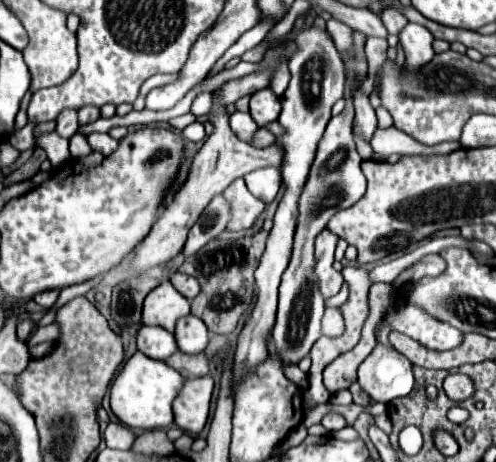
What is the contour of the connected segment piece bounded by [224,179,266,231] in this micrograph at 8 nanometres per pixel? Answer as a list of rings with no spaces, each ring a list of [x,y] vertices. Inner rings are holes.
[[[236,179],[226,191],[224,195],[228,197],[230,205],[232,205],[232,221],[228,223],[228,231],[240,231],[240,229],[250,229],[252,223],[256,221],[256,217],[264,211],[264,203],[260,199],[256,199],[246,183],[242,179]]]

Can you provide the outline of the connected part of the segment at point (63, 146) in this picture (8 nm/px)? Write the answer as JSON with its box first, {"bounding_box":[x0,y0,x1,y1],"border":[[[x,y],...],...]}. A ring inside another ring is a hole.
{"bounding_box":[37,131,70,167],"border":[[[56,131],[42,134],[37,139],[37,146],[46,151],[52,167],[60,167],[64,165],[64,161],[70,159],[70,151],[68,151],[68,139],[60,137]]]}

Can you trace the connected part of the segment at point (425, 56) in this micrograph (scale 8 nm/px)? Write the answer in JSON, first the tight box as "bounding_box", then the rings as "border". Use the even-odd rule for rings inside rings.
{"bounding_box":[400,23,434,73],"border":[[[408,23],[402,33],[400,33],[400,43],[404,47],[406,53],[406,63],[404,69],[408,69],[408,73],[418,71],[422,65],[430,63],[434,57],[434,49],[432,49],[432,33],[428,29],[424,29],[422,25],[416,23]]]}

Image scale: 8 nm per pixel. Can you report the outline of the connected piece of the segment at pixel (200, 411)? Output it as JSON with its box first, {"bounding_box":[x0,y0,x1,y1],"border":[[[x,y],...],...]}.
{"bounding_box":[172,375,214,435],"border":[[[210,375],[198,379],[186,379],[184,389],[172,403],[174,423],[188,435],[198,435],[206,421],[210,409],[210,397],[214,391],[214,381]]]}

